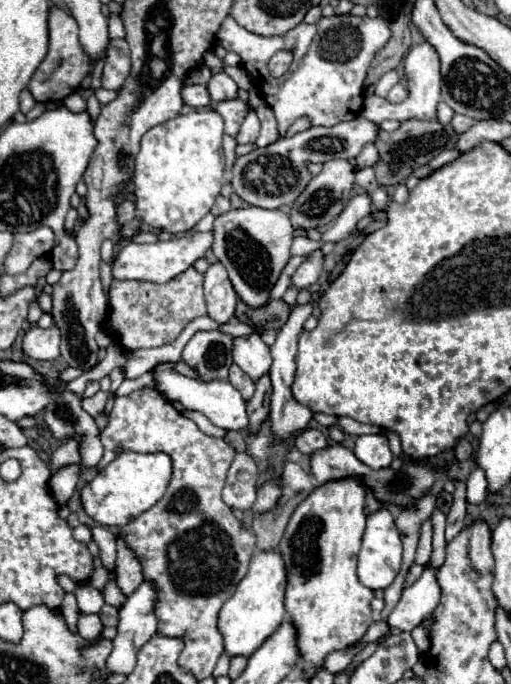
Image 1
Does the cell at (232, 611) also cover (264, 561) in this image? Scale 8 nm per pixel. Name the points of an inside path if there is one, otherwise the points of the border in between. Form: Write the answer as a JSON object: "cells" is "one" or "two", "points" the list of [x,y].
{"cells":"one","points":[[255,594]]}

